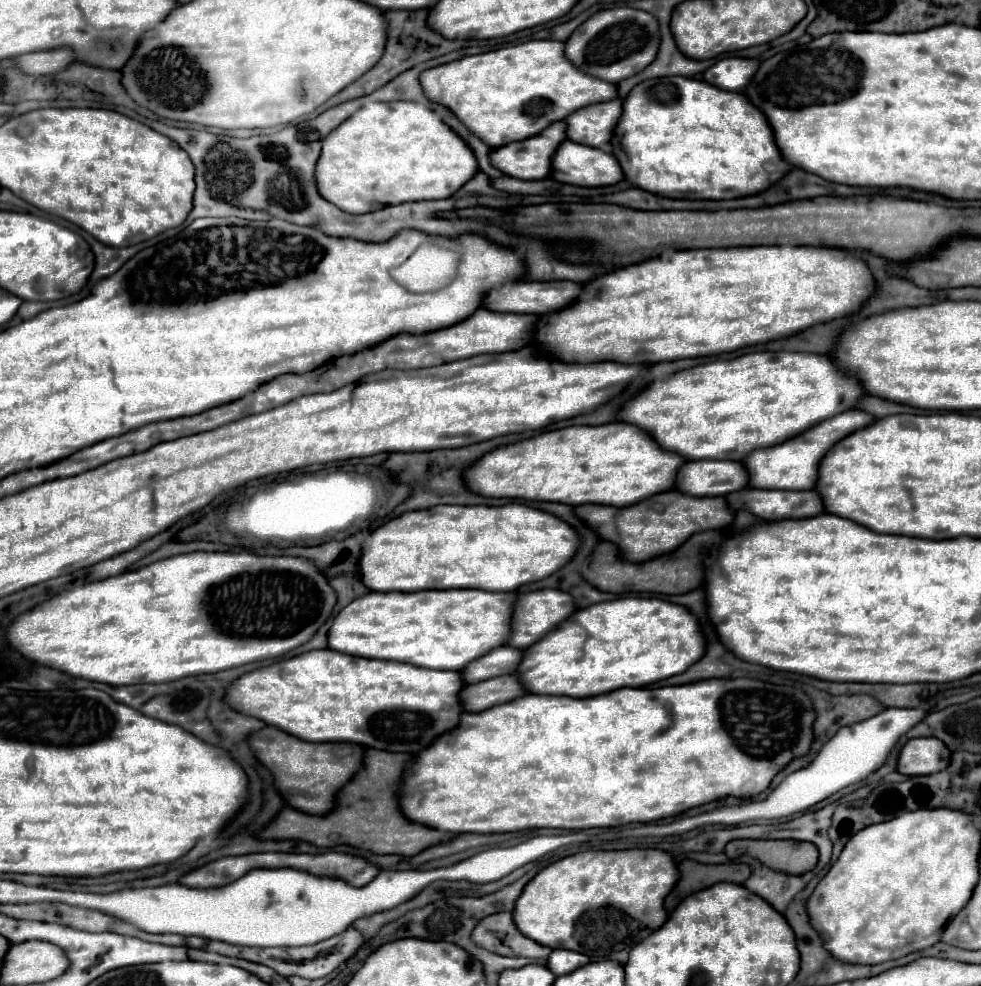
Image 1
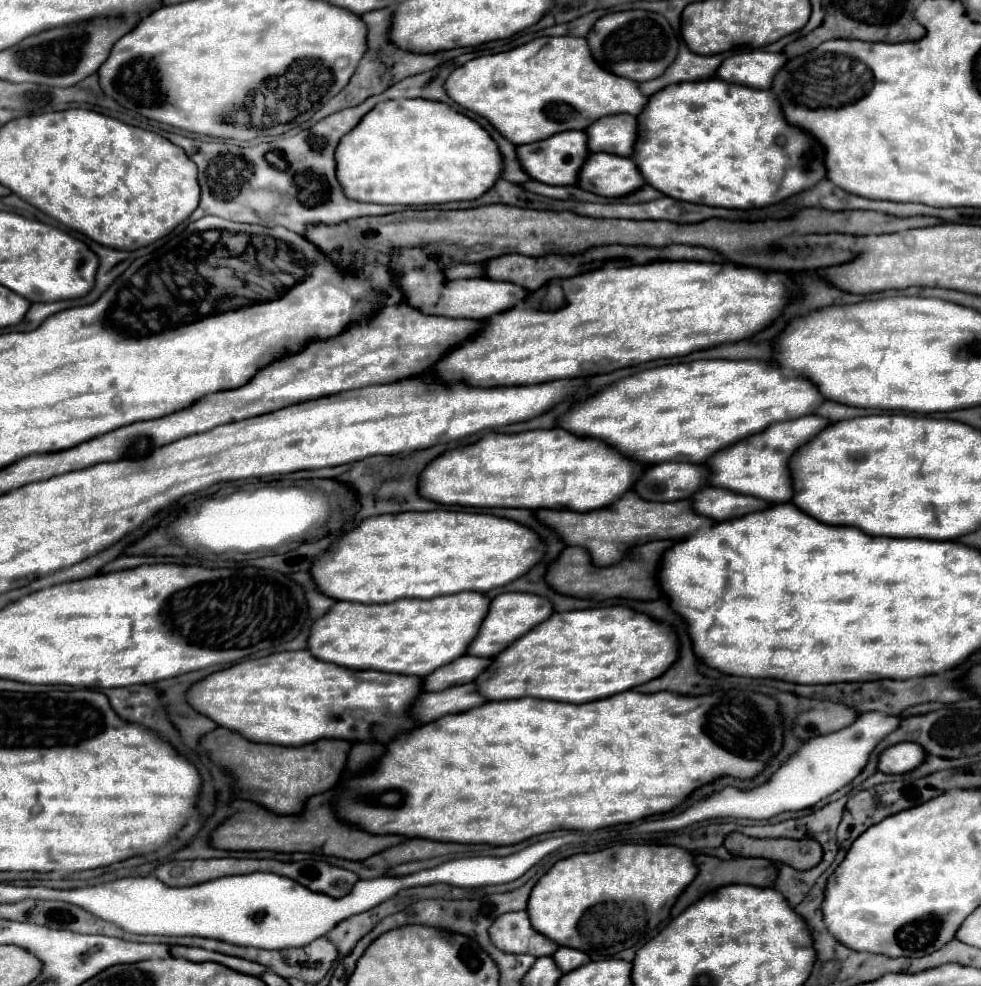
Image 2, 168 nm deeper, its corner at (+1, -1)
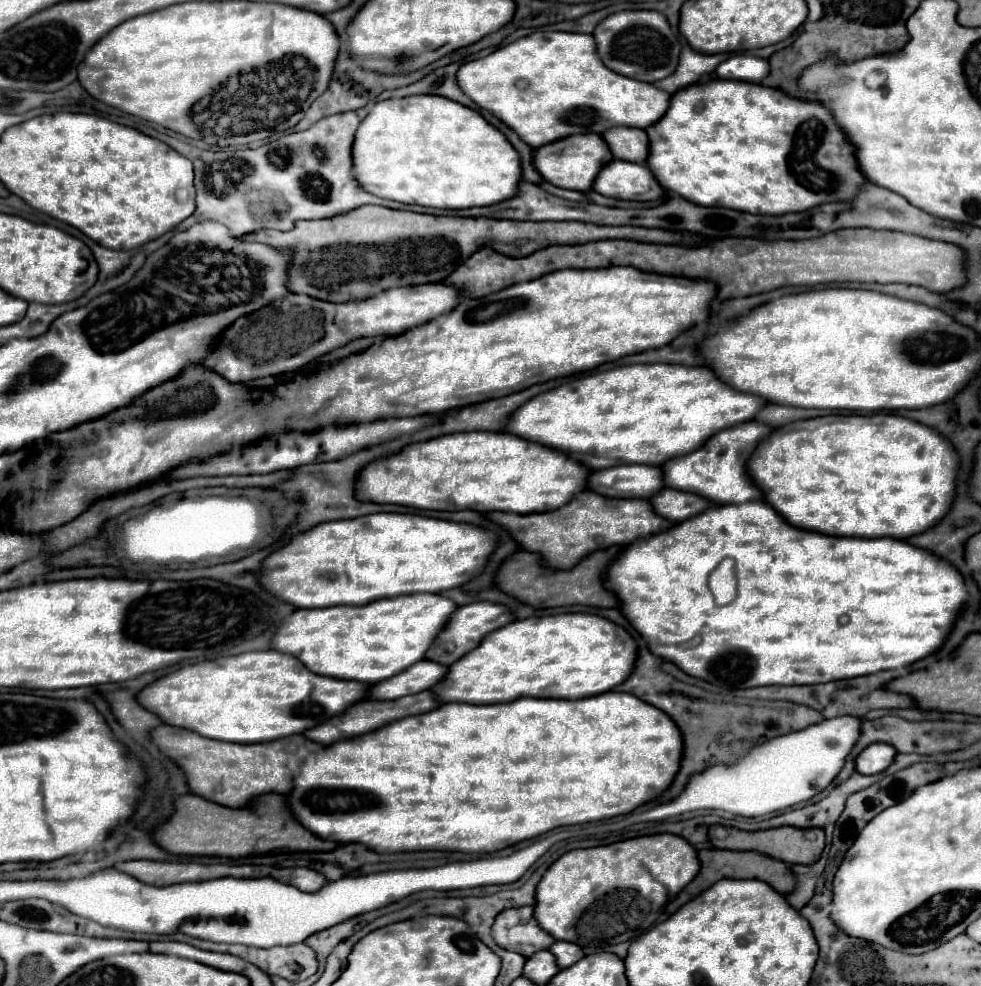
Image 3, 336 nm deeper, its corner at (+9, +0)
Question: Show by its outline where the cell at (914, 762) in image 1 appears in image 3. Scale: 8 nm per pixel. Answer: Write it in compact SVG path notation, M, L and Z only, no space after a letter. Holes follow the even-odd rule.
M873 743L857 757L857 771L863 775L875 775L885 771L895 761L897 751L887 743Z

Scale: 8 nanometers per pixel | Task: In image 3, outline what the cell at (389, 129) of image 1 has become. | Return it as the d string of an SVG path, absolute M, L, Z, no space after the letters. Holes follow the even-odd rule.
M411 95L411 97L401 97L401 99L387 99L375 103L371 113L359 123L355 141L351 147L351 173L355 181L359 183L361 189L365 189L371 195L377 195L381 199L391 199L407 205L423 205L423 207L437 207L437 209L465 209L465 207L483 207L483 205L493 205L499 203L501 199L513 195L517 191L517 185L521 181L521 167L519 167L519 155L511 147L511 143L505 139L503 133L499 133L495 127L491 127L477 111L463 107L451 99L439 97L439 95Z

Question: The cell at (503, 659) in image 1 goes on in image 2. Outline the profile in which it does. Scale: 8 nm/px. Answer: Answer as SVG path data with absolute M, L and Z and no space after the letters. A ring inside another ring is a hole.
M461 656L453 660L453 664L445 664L445 668L437 668L437 672L431 672L421 680L423 692L439 692L455 684L465 684L475 680L487 666L491 664L489 658L477 658L477 656Z

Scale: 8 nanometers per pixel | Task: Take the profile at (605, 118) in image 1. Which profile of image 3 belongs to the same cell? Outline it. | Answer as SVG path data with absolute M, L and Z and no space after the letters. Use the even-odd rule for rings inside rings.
M611 127L603 135L605 143L609 145L609 151L613 159L621 161L633 161L633 163L645 163L647 155L647 135L643 129L635 127Z

